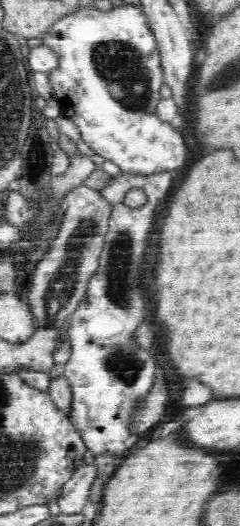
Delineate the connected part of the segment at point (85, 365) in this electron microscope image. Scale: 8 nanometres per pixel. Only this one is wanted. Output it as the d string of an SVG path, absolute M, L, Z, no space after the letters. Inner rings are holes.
M171 172L155 173L155 176L149 177L135 176L129 173L123 174L124 175L119 178L113 177L113 179L108 182L108 185L100 191L103 199L109 201L109 205L111 205L111 215L109 215L108 229L104 239L103 251L98 265L98 270L94 276L90 278L87 285L85 301L82 301L77 306L77 309L72 315L73 323L68 325L67 328L67 339L69 340L69 343L71 343L71 359L67 361L67 365L64 365L63 374L73 390L73 403L71 405L71 413L69 413L69 417L71 417L74 429L77 430L79 435L82 437L86 449L91 450L95 456L103 453L104 451L110 451L115 455L115 457L116 455L127 455L127 449L132 448L132 446L127 446L127 439L130 437L128 427L132 424L132 413L136 408L136 402L139 401L139 399L145 399L145 397L149 395L148 391L152 388L154 381L154 371L157 369L157 366L155 366L155 358L153 358L155 355L151 355L151 353L147 353L147 351L139 349L139 347L137 347L137 341L133 339L133 333L135 333L135 329L137 329L137 327L145 321L145 317L149 315L151 299L145 295L145 291L143 291L143 287L141 287L141 265L143 265L143 259L145 259L145 249L147 249L147 243L149 243L149 235L151 235L151 231L155 229L155 223L159 221L159 215L161 215L161 213L159 213L159 205L161 205L161 201L167 197L167 193L171 191L171 187L173 187L173 179L171 179ZM133 188L141 188L146 193L147 202L144 205L139 207L129 207L123 204L125 195L127 195L127 193L129 193L129 191Z

